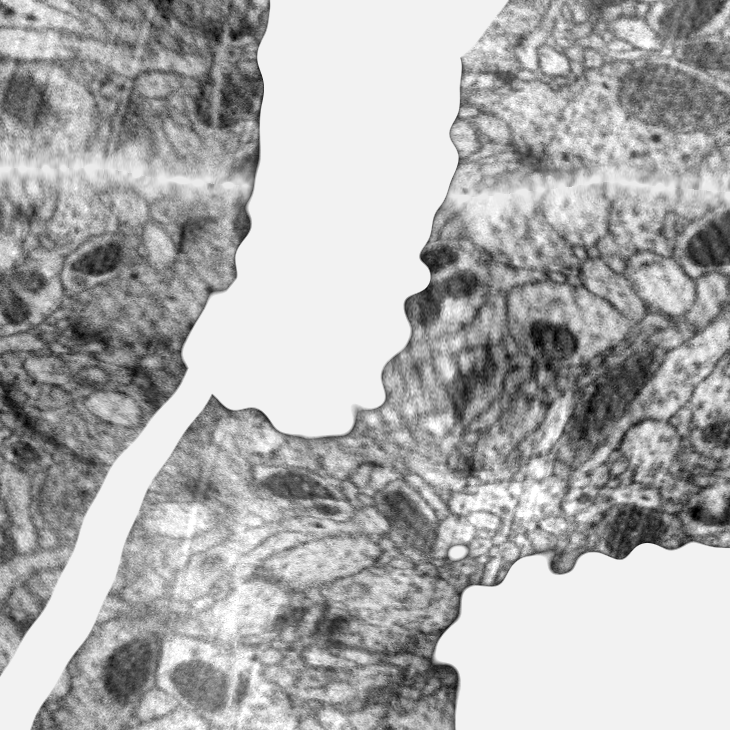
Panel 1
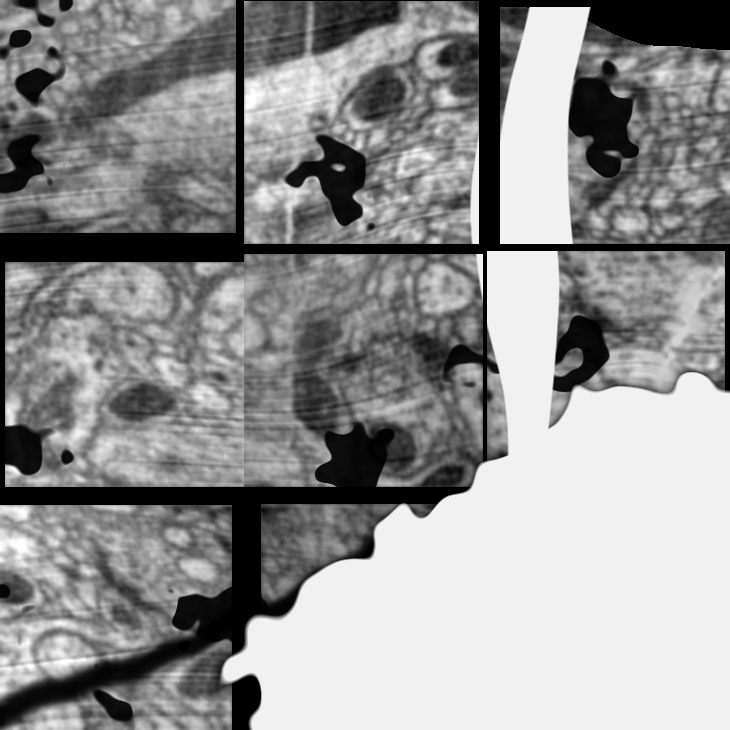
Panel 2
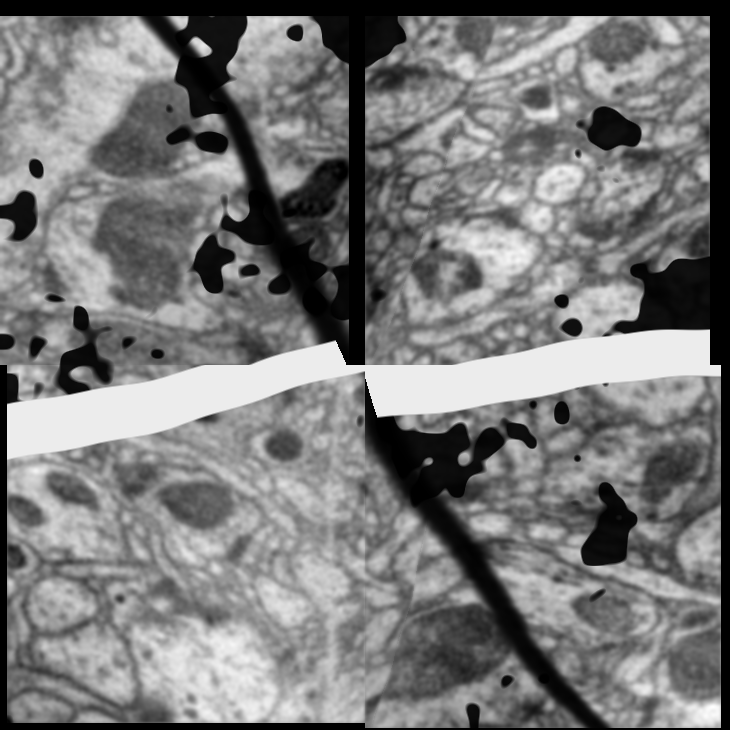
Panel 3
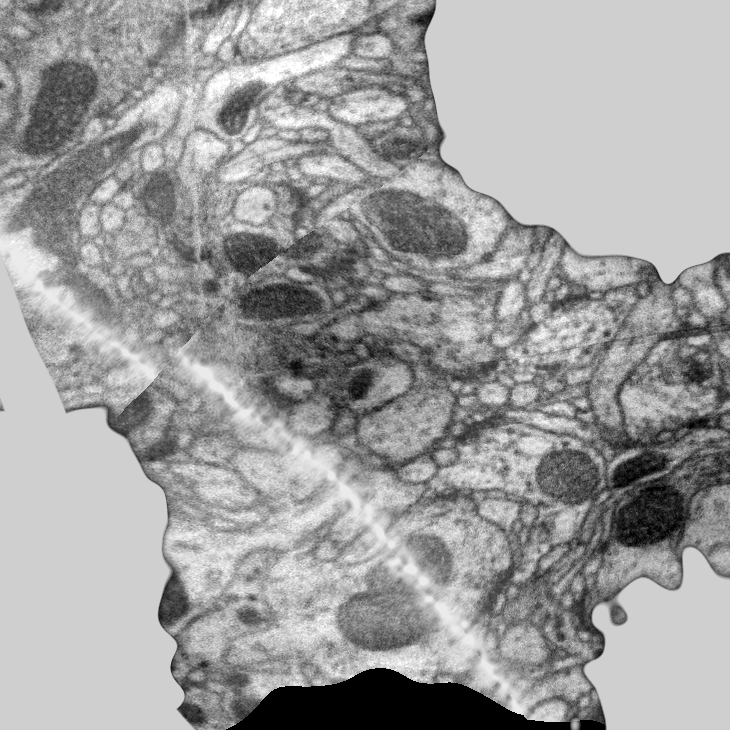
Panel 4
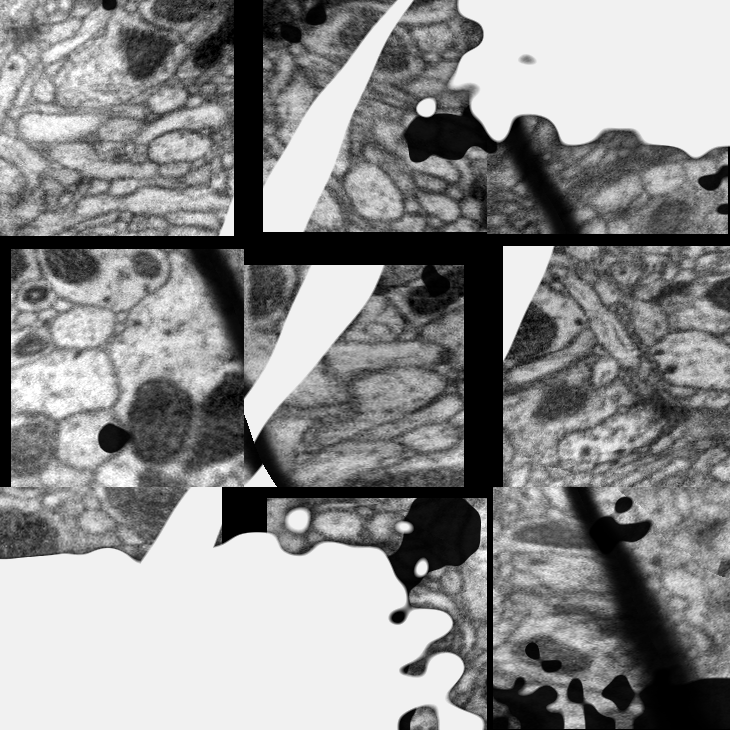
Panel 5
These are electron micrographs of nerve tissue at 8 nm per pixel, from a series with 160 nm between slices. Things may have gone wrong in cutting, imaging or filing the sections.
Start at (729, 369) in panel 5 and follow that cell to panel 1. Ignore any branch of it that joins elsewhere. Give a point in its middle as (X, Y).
(570, 324)

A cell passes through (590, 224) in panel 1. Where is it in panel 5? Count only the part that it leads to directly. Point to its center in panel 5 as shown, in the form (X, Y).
(375, 195)

